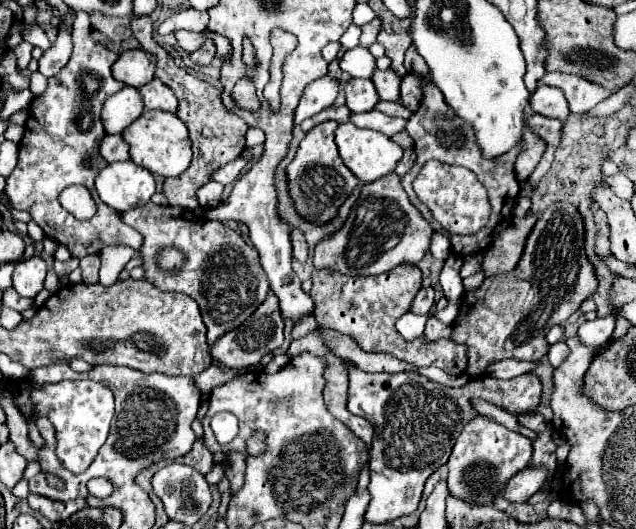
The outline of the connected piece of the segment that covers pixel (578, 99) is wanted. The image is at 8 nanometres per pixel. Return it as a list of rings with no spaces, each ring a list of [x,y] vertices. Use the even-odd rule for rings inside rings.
[[[546,73],[540,83],[560,87],[564,91],[564,97],[570,105],[572,113],[586,113],[592,107],[596,107],[600,101],[616,93],[618,89],[604,89],[598,83],[592,83],[580,75],[562,75],[562,73]]]

